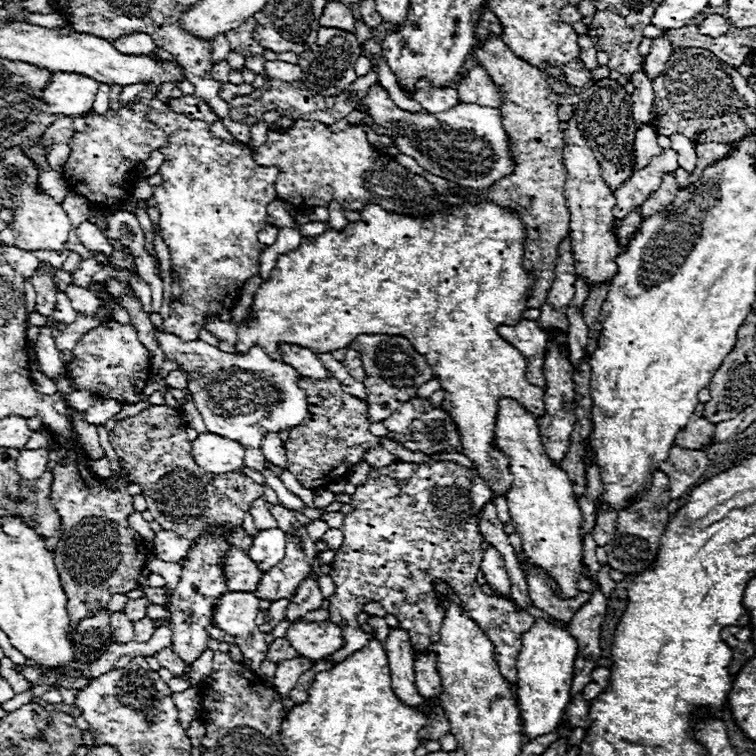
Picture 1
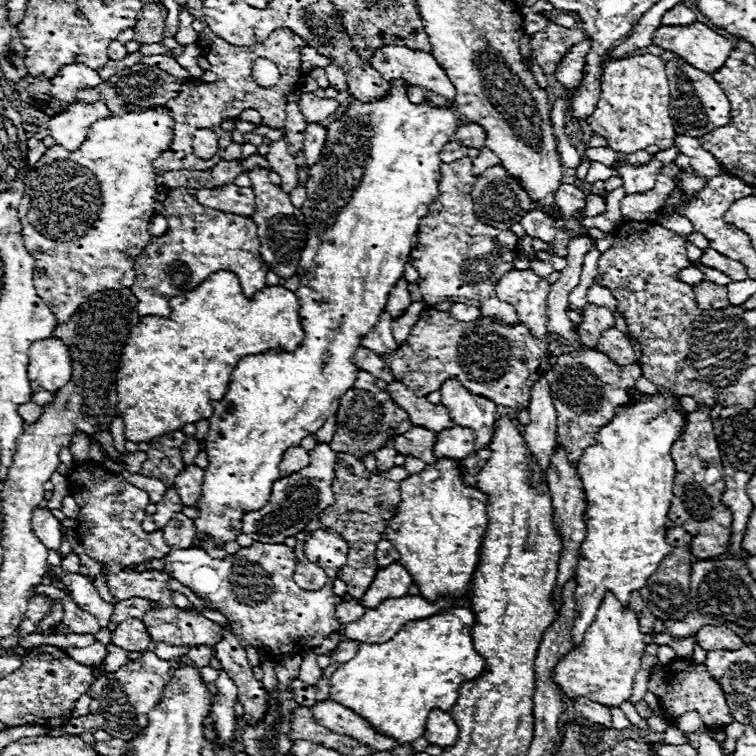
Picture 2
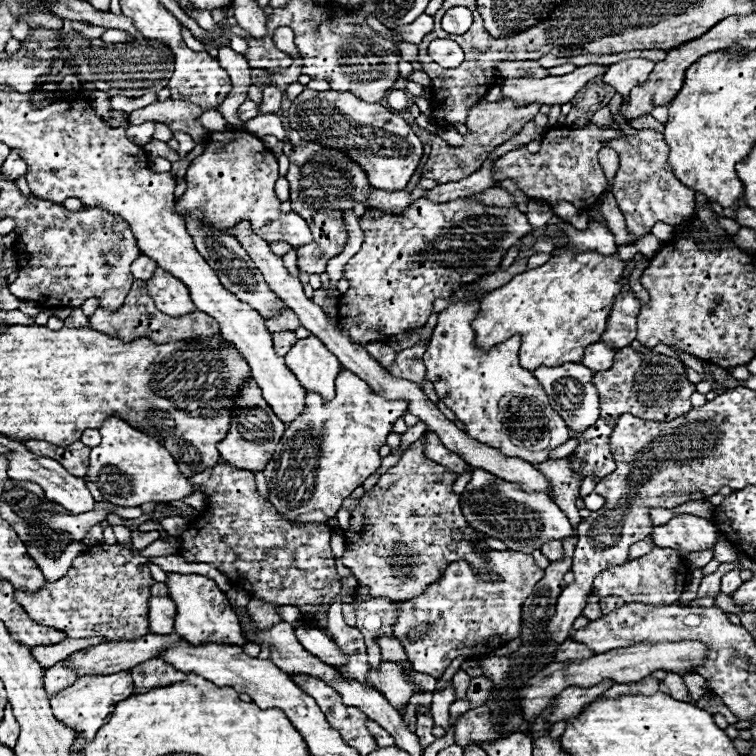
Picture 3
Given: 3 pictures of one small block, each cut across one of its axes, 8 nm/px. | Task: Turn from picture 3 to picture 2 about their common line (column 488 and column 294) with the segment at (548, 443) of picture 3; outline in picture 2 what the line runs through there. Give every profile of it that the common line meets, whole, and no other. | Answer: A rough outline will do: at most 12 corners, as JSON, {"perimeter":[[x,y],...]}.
{"perimeter":[[352,98],[296,272],[306,336],[242,358],[194,518],[222,548],[352,356],[440,196],[452,106]]}

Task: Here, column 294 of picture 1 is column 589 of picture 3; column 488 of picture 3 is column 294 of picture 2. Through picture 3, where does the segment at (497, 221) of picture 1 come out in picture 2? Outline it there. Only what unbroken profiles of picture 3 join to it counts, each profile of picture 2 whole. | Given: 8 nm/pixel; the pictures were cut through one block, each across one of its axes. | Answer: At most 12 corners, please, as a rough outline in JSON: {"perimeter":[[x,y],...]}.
{"perimeter":[[214,272],[132,328],[116,376],[130,442],[212,414],[248,354],[304,330],[284,286]]}

